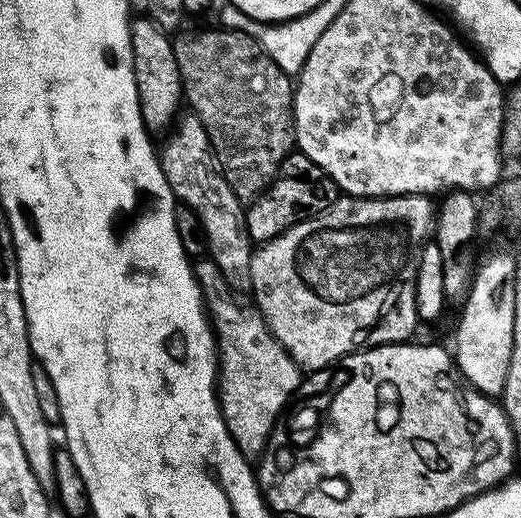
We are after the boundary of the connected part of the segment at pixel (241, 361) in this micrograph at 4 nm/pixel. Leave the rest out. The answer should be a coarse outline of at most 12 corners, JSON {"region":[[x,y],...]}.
{"region":[[209,256],[193,263],[222,419],[248,460],[303,371]]}

